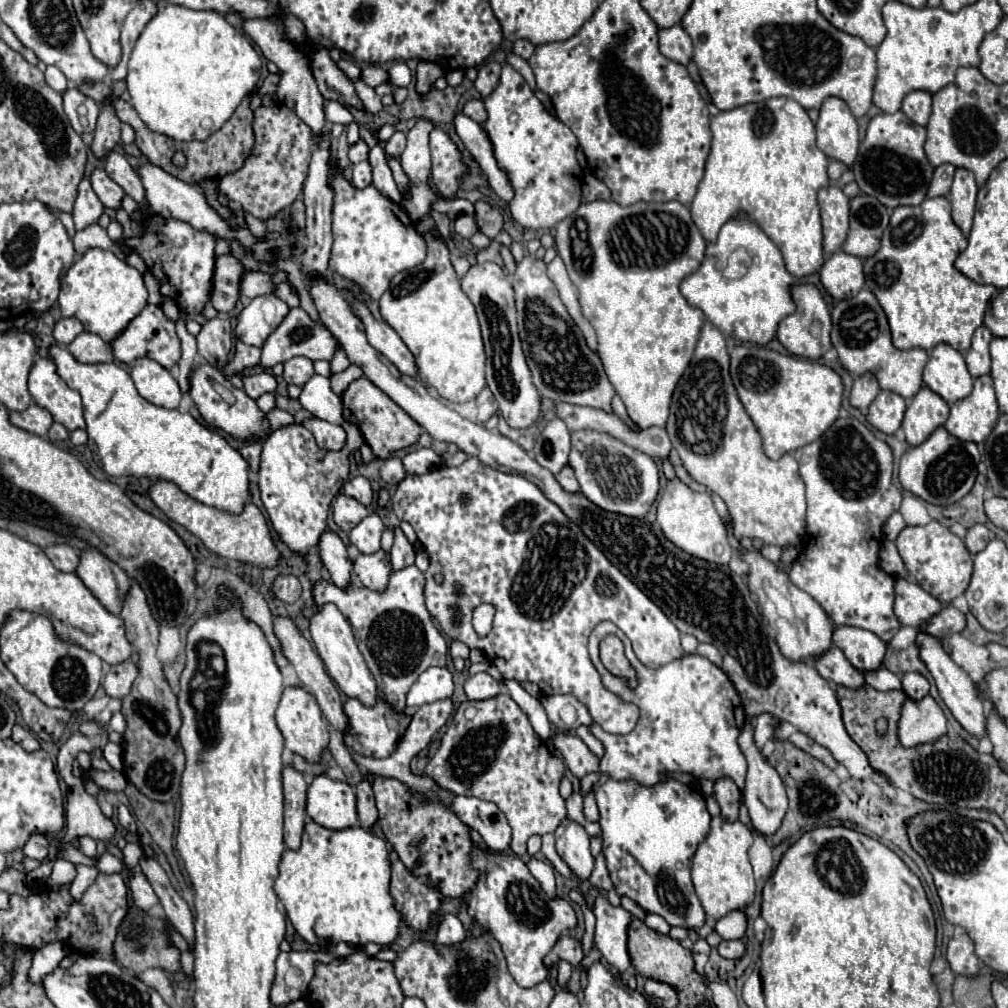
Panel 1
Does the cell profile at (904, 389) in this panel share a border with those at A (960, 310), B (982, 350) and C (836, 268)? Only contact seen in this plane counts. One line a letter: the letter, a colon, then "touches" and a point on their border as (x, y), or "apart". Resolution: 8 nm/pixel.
A: touches (889, 325)
B: apart
C: touches (852, 296)

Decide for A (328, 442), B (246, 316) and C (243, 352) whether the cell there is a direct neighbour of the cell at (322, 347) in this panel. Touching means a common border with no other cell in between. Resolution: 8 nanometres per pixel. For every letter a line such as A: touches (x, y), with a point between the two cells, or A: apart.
A: apart
B: touches (276, 328)
C: touches (260, 357)

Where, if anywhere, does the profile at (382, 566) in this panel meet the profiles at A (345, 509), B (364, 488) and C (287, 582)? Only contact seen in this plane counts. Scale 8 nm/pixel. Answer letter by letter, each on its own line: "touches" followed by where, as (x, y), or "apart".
A: apart
B: apart
C: apart

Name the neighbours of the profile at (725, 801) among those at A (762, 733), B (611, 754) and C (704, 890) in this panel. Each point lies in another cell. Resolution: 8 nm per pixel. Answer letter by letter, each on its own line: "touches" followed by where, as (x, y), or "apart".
A: apart
B: touches (730, 779)
C: touches (727, 819)

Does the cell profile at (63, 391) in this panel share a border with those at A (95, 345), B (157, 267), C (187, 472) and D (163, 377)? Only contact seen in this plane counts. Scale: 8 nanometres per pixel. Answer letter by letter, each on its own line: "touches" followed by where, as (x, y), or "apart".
A: apart
B: apart
C: touches (71, 388)
D: apart

